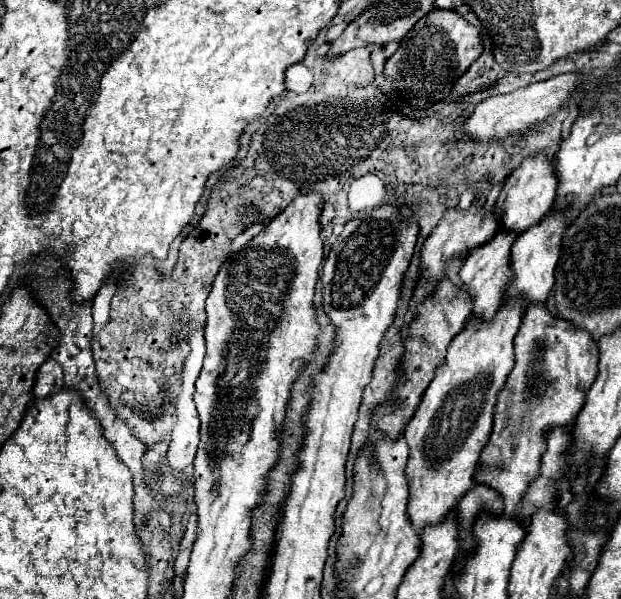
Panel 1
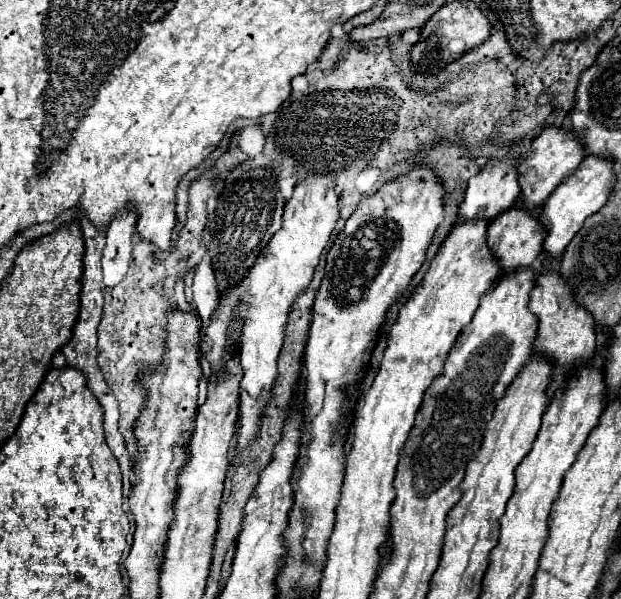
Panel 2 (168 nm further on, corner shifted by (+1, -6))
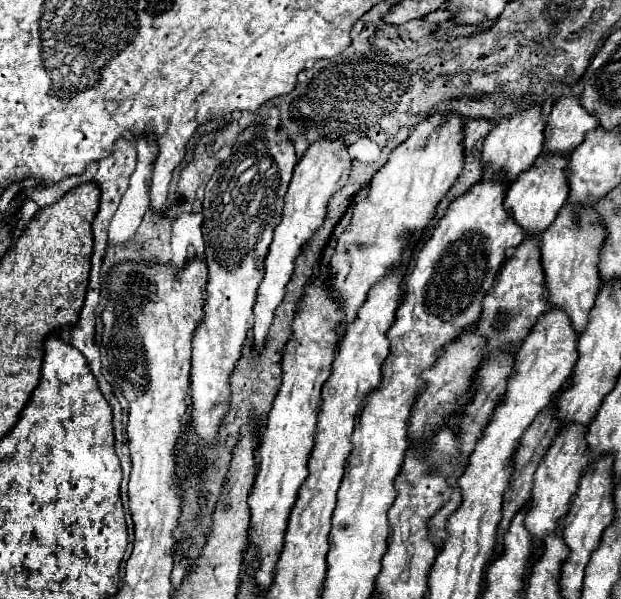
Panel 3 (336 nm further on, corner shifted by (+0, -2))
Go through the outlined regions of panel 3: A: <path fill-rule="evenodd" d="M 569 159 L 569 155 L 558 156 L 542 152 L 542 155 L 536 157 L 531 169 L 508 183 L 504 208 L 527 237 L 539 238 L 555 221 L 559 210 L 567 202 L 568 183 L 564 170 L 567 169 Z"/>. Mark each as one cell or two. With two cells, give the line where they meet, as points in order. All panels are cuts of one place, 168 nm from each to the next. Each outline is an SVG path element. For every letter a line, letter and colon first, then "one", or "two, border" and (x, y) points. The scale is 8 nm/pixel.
A: one

